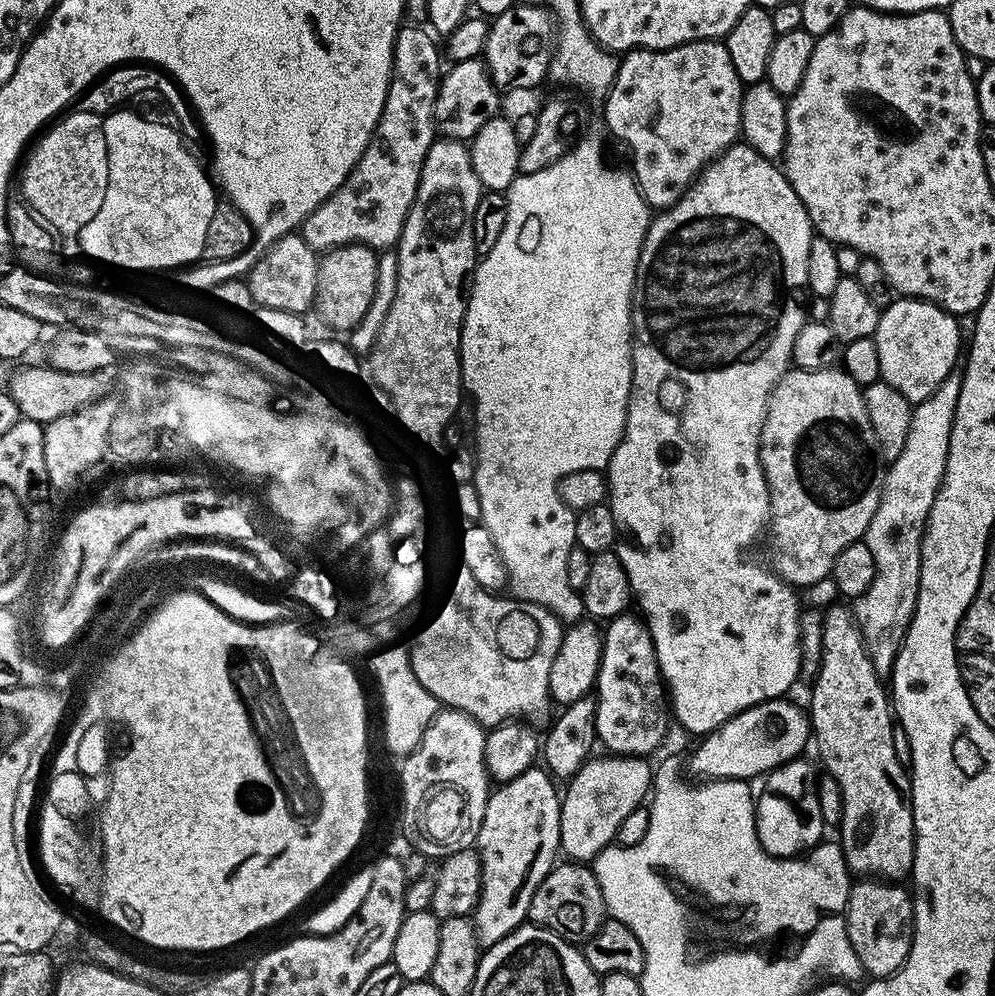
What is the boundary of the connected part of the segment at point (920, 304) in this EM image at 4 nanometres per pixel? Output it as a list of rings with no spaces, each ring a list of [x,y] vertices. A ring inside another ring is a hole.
[[[911,298],[893,299],[880,312],[874,337],[881,377],[913,405],[930,398],[934,390],[945,387],[944,379],[951,374],[956,359],[959,356],[961,359],[960,328],[956,324],[959,324],[957,317],[937,304]]]

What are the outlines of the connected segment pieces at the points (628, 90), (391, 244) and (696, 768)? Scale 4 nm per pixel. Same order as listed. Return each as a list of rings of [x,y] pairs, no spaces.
[[[695,40],[673,48],[633,48],[631,52],[625,52],[619,57],[616,65],[616,77],[612,87],[608,89],[608,95],[602,100],[604,120],[608,123],[609,130],[628,147],[628,152],[632,155],[630,171],[635,176],[636,185],[639,186],[640,193],[643,194],[649,209],[663,210],[670,207],[671,204],[677,204],[685,190],[692,185],[693,180],[704,171],[705,166],[711,160],[718,159],[726,149],[737,143],[740,136],[740,111],[742,110],[743,97],[742,85],[734,70],[734,62],[730,62],[730,54],[720,40]]]
[[[401,27],[394,42],[392,80],[388,84],[384,109],[362,158],[358,158],[354,170],[346,178],[346,182],[342,182],[340,189],[326,198],[326,202],[318,205],[298,229],[298,235],[304,239],[306,246],[310,246],[318,254],[327,254],[333,248],[344,248],[347,244],[365,244],[373,250],[392,250],[400,243],[402,226],[416,197],[426,154],[437,135],[434,102],[438,77],[442,72],[442,52],[441,49],[440,52],[436,49],[436,44],[432,41],[433,33],[427,27],[424,28]]]
[[[788,698],[764,700],[732,716],[721,728],[707,733],[699,741],[688,760],[688,768],[696,778],[710,780],[746,780],[763,777],[781,764],[797,759],[810,744],[810,716]]]

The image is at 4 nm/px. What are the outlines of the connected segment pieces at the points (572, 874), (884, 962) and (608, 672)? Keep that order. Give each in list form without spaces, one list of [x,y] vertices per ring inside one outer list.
[[[584,862],[557,863],[546,874],[546,878],[542,878],[538,890],[534,890],[534,898],[530,898],[528,920],[551,932],[557,932],[569,942],[589,940],[604,924],[605,919],[606,909],[598,878]]]
[[[860,878],[848,890],[848,906],[842,913],[844,925],[854,954],[858,954],[865,973],[872,978],[893,976],[910,954],[912,898],[907,887],[900,887],[904,886],[879,878]]]
[[[628,615],[613,616],[602,632],[600,668],[594,689],[596,738],[608,747],[605,749],[609,753],[648,758],[668,732],[670,712],[666,707],[660,663],[656,661],[656,647],[647,623],[639,615]]]

